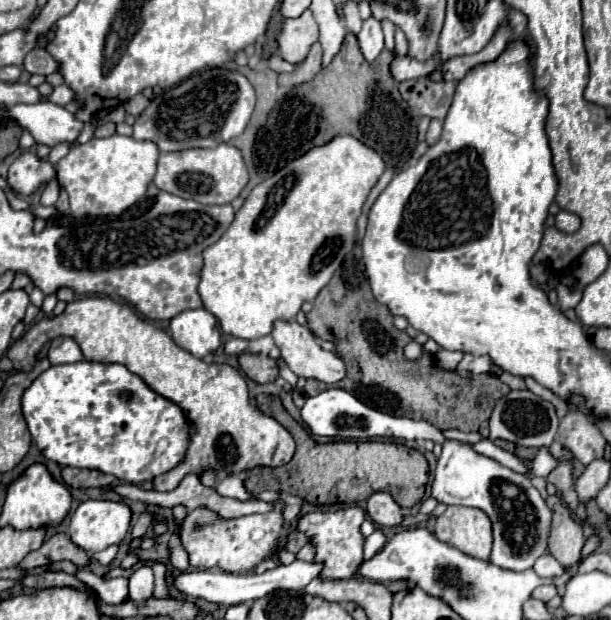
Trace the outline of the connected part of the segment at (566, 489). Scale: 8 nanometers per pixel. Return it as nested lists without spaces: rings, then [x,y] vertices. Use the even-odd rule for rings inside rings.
[[[572,458],[560,460],[558,466],[548,474],[548,482],[552,482],[558,492],[562,492],[562,498],[568,502],[568,506],[574,510],[574,516],[580,520],[582,526],[588,526],[588,512],[586,512],[586,504],[582,504],[578,500],[578,494],[574,490],[574,478],[572,478]]]

